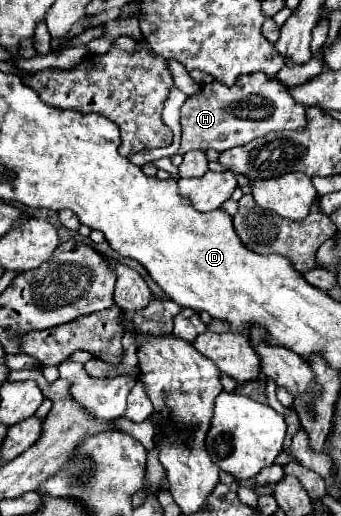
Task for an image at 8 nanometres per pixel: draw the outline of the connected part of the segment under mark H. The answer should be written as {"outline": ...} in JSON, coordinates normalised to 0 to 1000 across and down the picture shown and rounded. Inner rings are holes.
{"outline":[[[730,143],[695,151],[683,167],[660,167],[654,159],[613,159],[595,167],[589,178],[554,186],[531,209],[531,244],[537,244],[537,267],[531,267],[531,298],[554,291],[672,291],[689,283],[707,283],[718,275],[736,275],[742,267],[777,264],[783,256],[806,252],[883,252],[894,248],[894,205],[859,194],[859,186],[842,178],[842,167],[812,151],[777,151],[777,143]]]}

